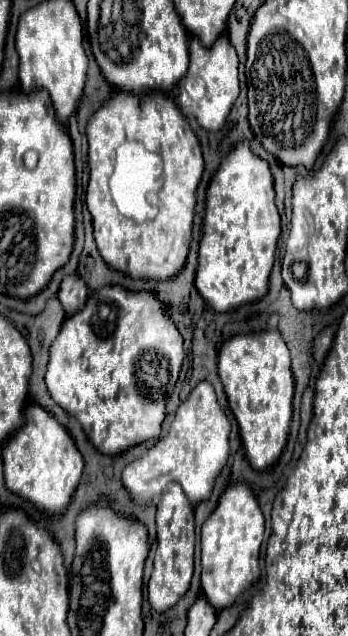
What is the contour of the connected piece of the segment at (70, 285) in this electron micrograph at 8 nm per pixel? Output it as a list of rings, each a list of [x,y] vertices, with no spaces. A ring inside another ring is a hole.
[[[78,275],[64,277],[64,281],[60,285],[60,291],[58,291],[58,301],[62,303],[62,307],[66,311],[66,317],[80,311],[84,307],[86,299],[88,299],[86,283]]]

